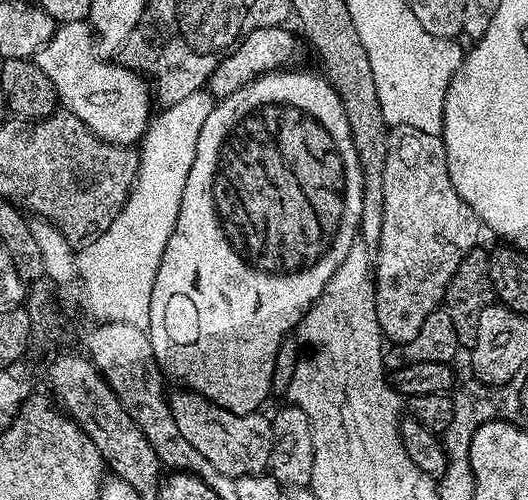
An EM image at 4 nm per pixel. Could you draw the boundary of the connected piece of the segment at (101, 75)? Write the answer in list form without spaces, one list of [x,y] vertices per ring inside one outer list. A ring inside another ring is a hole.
[[[85,20],[68,21],[55,28],[52,39],[48,39],[48,43],[43,49],[38,50],[36,60],[40,71],[44,71],[44,75],[48,75],[48,79],[52,79],[52,87],[56,87],[58,100],[64,106],[65,112],[76,115],[76,119],[83,121],[107,145],[133,146],[135,143],[141,142],[142,135],[152,120],[152,112],[150,113],[151,86],[149,89],[142,82],[145,81],[143,74],[127,69],[121,63],[109,65],[108,62],[94,57],[94,45],[96,46],[95,38]]]

